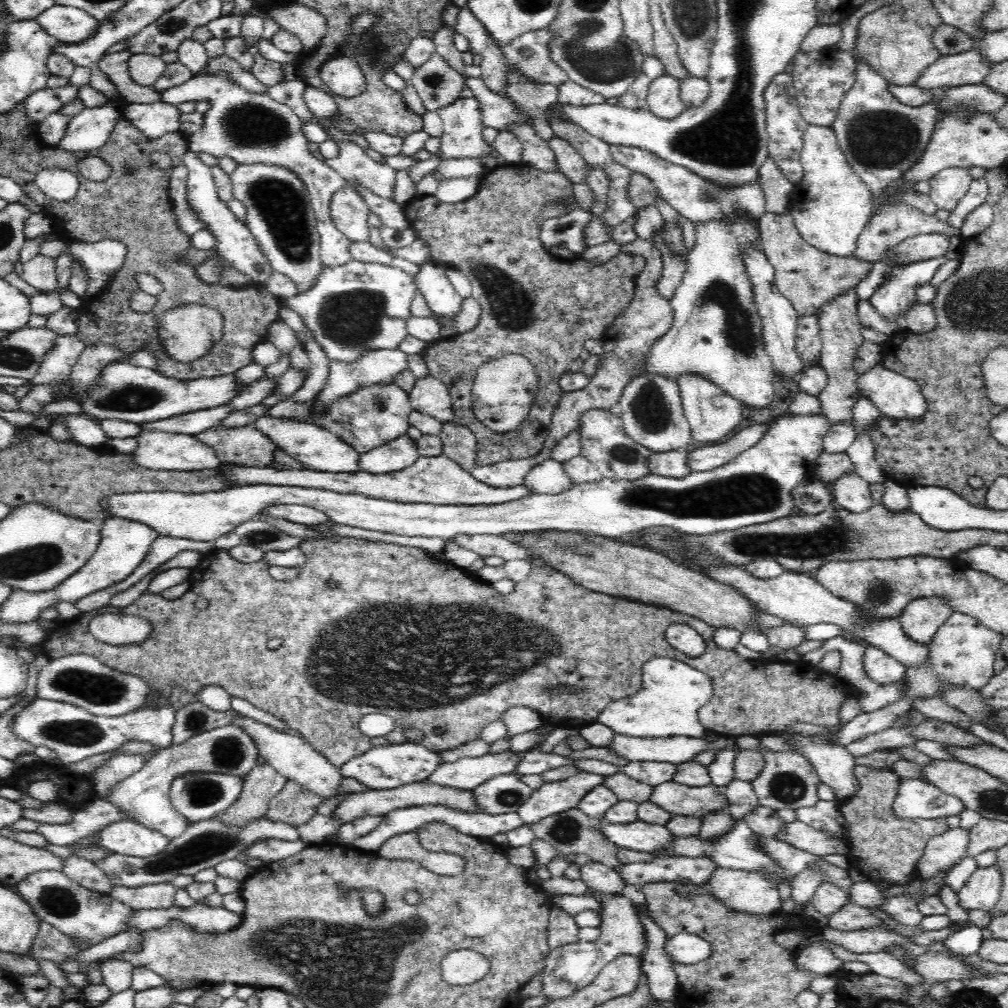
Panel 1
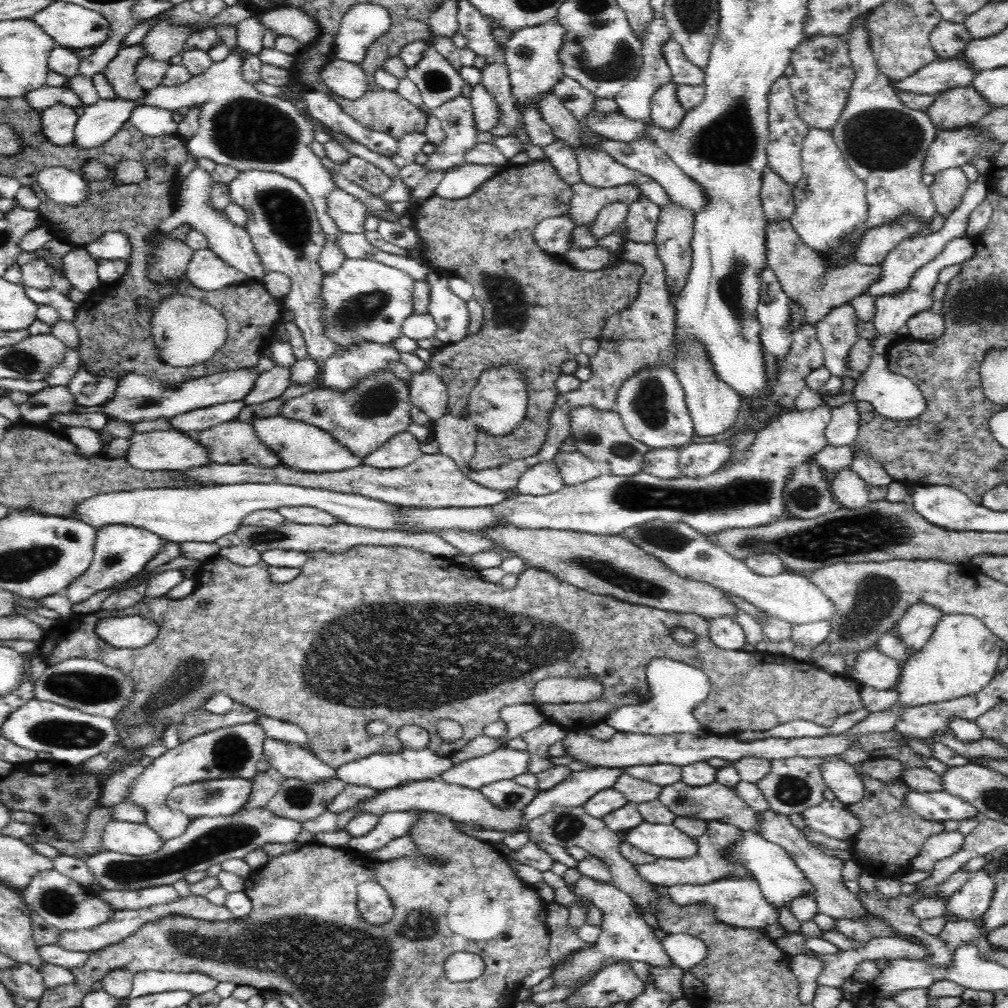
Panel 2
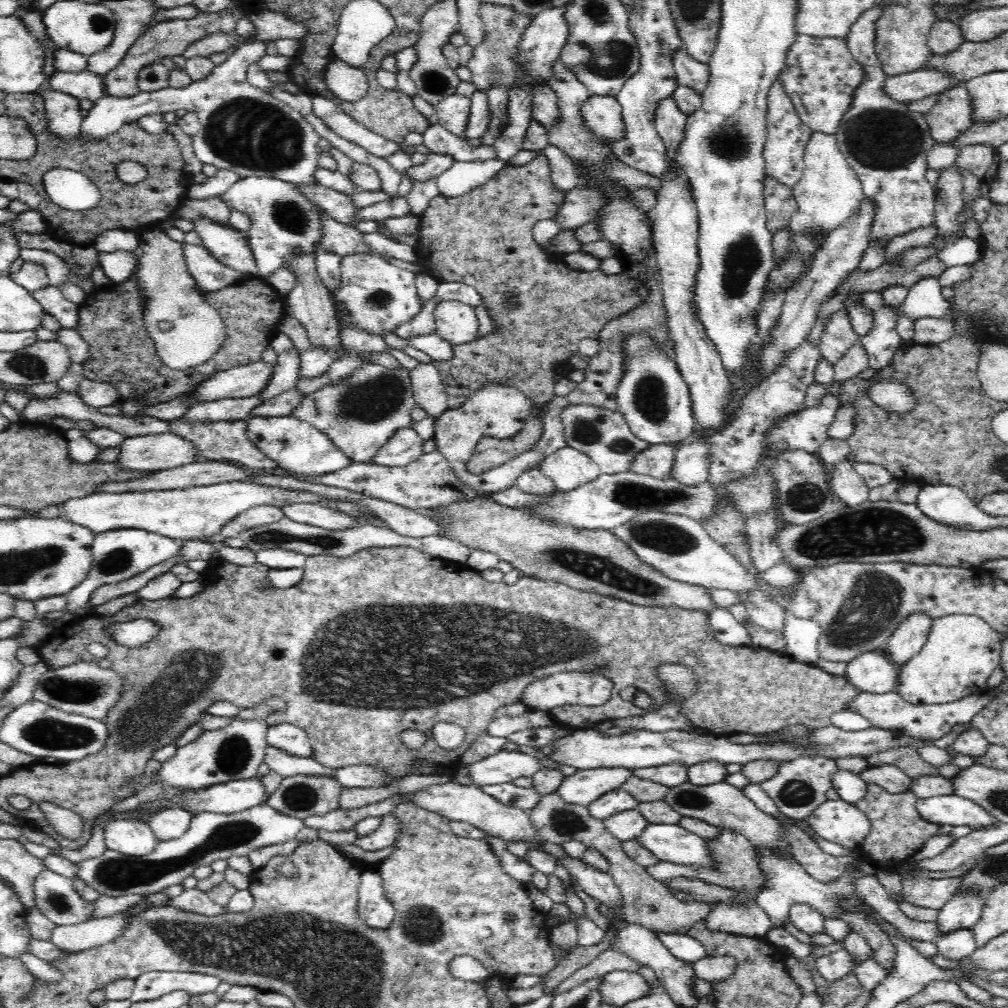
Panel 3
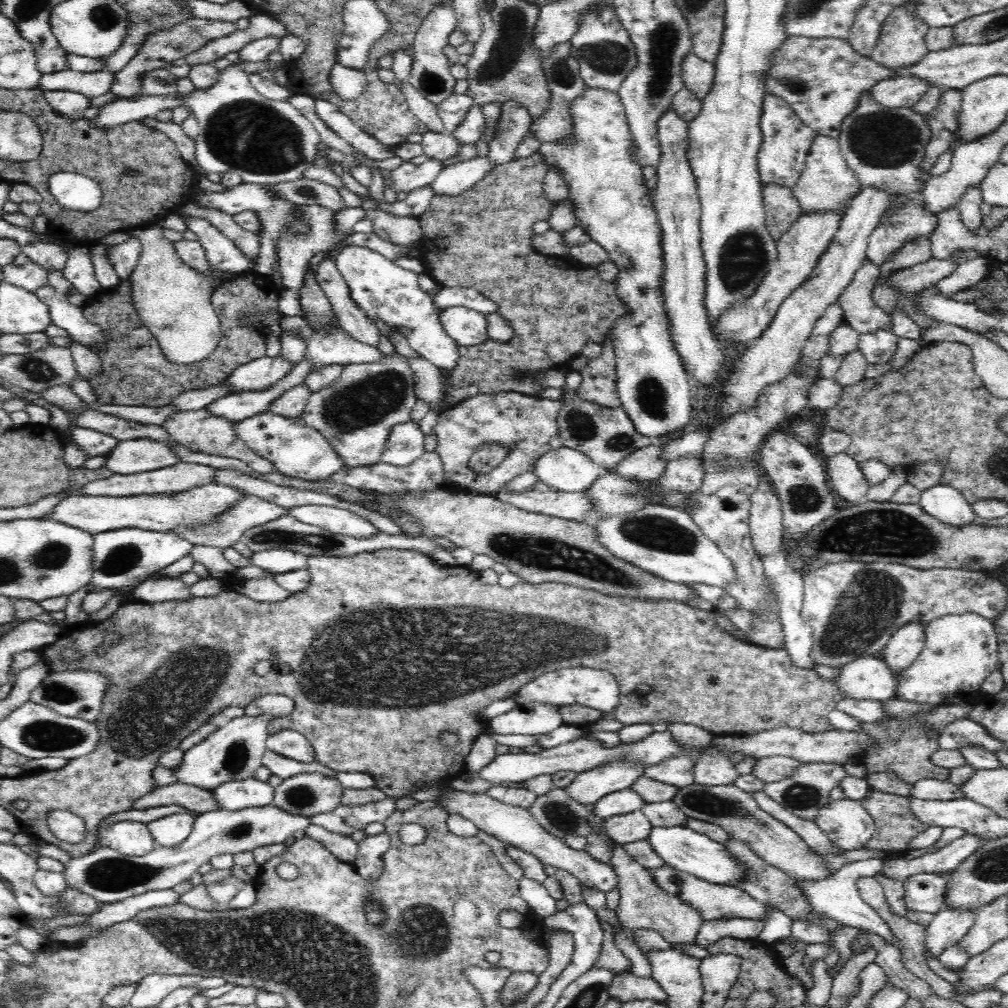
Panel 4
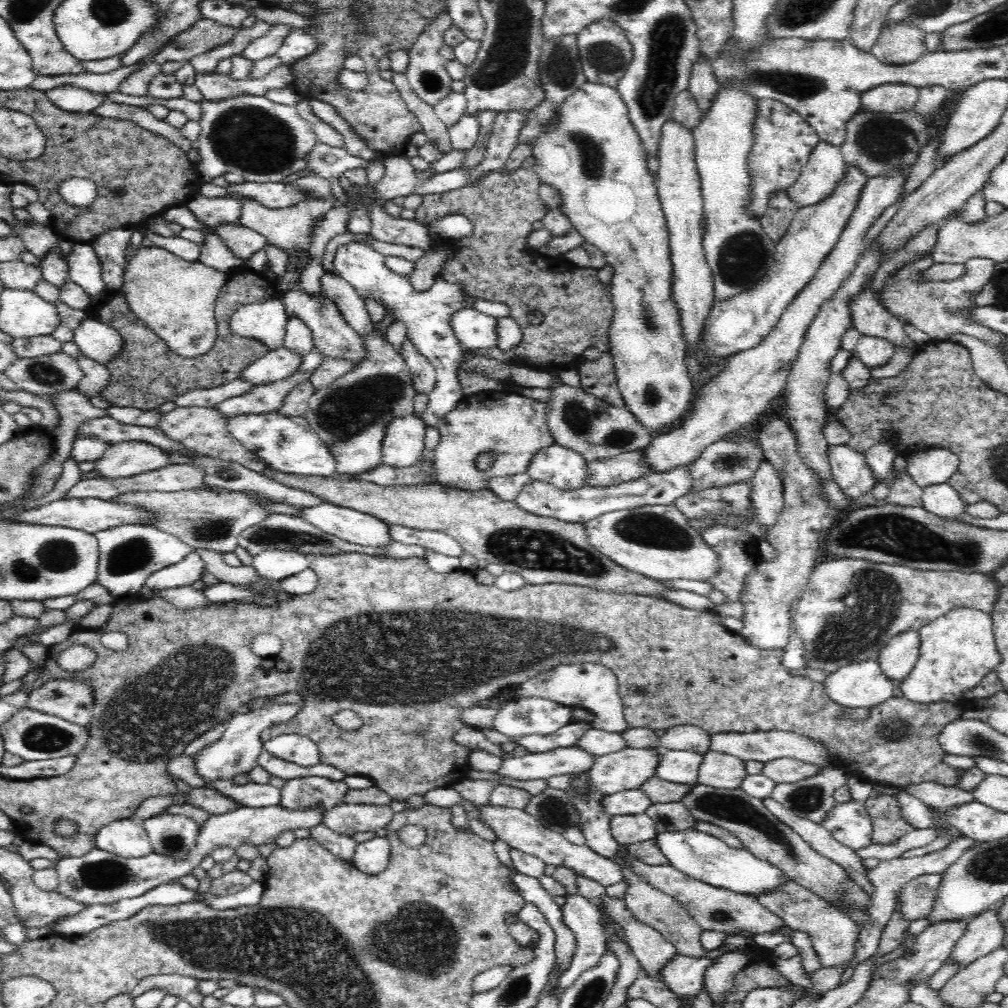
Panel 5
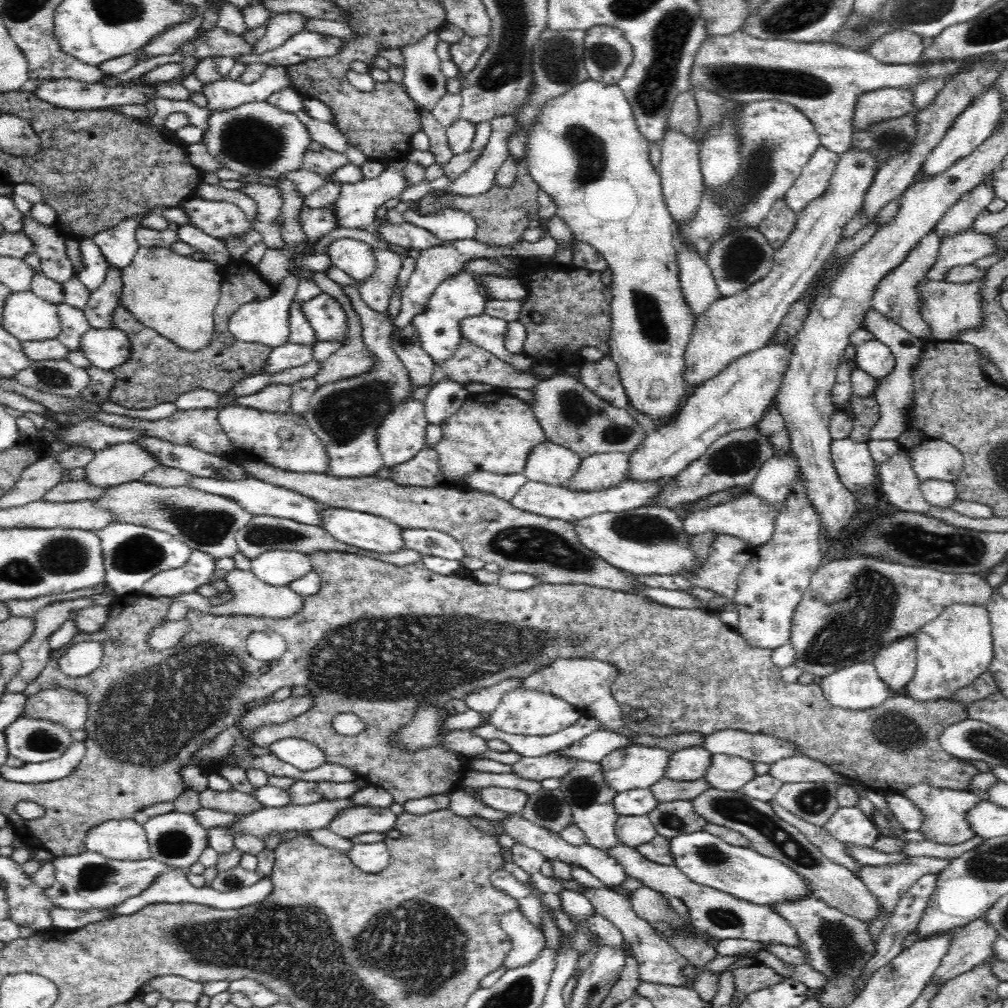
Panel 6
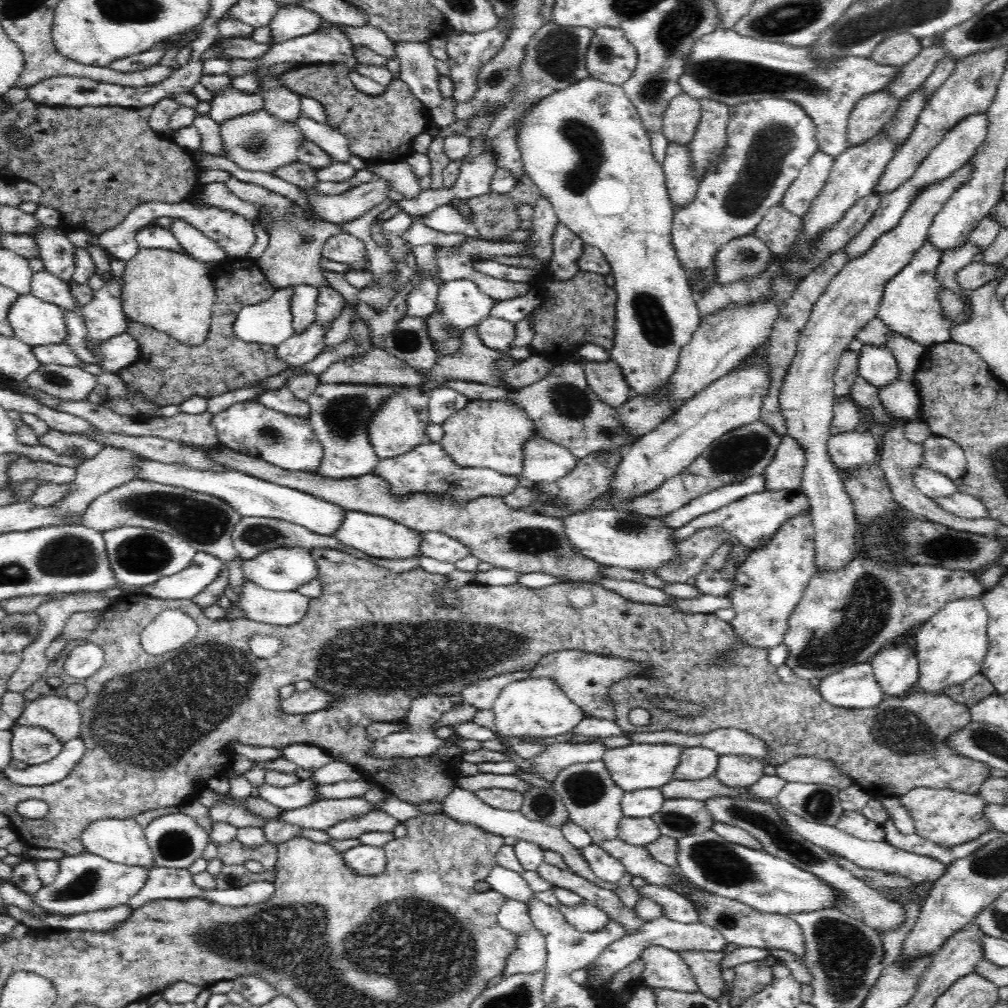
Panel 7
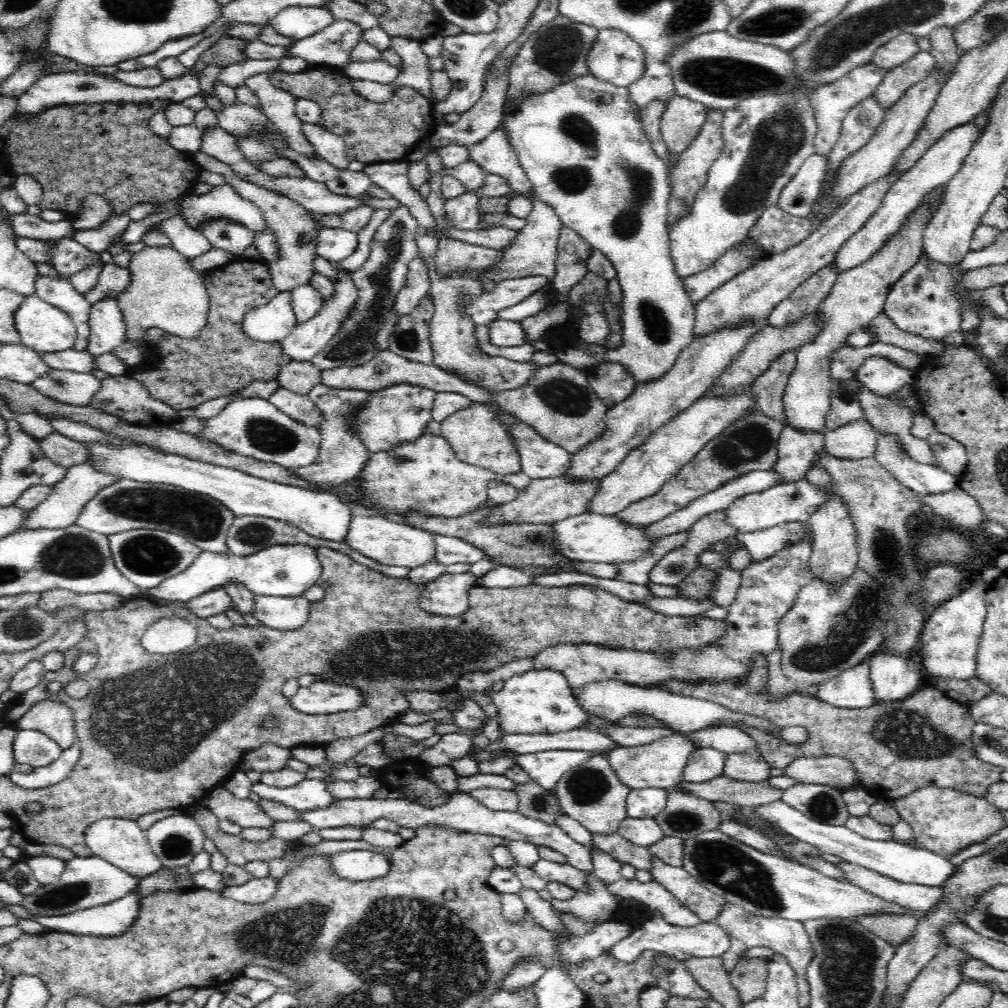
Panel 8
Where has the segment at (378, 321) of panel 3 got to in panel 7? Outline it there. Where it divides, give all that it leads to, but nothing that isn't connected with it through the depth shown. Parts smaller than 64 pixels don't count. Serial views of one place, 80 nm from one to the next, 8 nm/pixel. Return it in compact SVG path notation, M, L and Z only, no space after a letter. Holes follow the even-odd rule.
M340 232L336 236L330 236L323 247L323 257L344 265L348 265L352 271L362 272L367 270L367 249L365 242L350 233ZM460 279L445 281L437 291L437 301L435 311L425 317L428 327L428 336L433 343L433 349L438 352L438 345L434 342L448 338L448 336L458 336L464 329L475 327L481 320L491 316L491 308L498 300L491 296L486 296L478 288L478 285L470 279ZM436 387L429 393L429 419L431 423L442 424L460 412L469 399L450 387Z

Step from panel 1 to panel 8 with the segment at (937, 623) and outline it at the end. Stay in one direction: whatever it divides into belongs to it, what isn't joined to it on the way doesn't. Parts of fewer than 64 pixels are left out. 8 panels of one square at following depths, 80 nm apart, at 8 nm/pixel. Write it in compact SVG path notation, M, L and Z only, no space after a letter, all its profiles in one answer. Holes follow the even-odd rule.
M880 650L868 664L877 702L905 699L923 685L920 663L903 653L885 654Z

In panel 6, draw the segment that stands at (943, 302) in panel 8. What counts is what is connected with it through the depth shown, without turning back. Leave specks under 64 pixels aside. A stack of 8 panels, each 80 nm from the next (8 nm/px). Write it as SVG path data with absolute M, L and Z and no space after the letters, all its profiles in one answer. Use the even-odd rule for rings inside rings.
M936 229L930 230L928 234L916 244L916 248L912 248L908 252L908 256L902 260L902 264L898 264L898 268L890 269L878 281L875 288L872 306L880 314L886 318L896 321L900 327L905 328L910 334L922 339L923 342L934 341L933 334L931 334L928 323L922 318L919 313L921 307L921 294L919 291L919 284L926 279L926 273L936 264L941 240L936 235Z

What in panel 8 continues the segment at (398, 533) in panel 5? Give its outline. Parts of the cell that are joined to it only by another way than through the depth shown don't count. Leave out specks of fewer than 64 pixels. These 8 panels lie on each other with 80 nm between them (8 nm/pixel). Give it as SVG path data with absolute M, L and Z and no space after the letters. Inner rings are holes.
M444 534L433 535L435 540L435 560L437 562L450 566L450 564L458 564L458 562L469 562L473 565L479 560L489 560L483 550L464 542L461 538Z

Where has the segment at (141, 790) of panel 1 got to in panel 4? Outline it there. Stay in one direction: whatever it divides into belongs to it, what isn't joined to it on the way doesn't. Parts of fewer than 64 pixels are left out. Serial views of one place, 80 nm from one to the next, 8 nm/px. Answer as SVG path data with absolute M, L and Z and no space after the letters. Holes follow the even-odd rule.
M270 715L246 716L233 718L226 721L225 726L218 728L204 741L188 749L182 758L182 763L171 771L176 778L183 782L193 782L212 786L230 782L231 780L244 780L252 777L254 772L262 766L262 758L267 748L267 728ZM188 813L171 814L146 824L155 844L164 847L175 847L190 833L195 816Z

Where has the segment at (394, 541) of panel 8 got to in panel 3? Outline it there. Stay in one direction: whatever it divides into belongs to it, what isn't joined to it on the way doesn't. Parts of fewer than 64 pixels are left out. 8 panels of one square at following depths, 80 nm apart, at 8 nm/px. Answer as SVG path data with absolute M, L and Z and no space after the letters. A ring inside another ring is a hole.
M309 502L284 505L281 509L284 516L294 522L311 524L328 530L344 530L360 524L357 518L345 512Z

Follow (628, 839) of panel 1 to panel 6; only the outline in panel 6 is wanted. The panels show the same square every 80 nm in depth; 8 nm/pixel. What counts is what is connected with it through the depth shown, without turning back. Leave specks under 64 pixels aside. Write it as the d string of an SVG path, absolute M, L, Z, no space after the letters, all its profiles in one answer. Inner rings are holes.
M703 830L669 838L669 849L675 865L693 882L730 893L754 904L771 908L774 903L814 897L806 879L783 862L762 856L751 847L728 844L721 837Z

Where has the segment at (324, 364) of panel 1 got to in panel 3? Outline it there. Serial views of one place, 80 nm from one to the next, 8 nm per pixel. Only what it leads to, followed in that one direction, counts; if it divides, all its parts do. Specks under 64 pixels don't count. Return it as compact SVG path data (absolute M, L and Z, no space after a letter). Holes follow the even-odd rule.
M248 176L241 178L226 193L222 194L224 203L230 207L230 210L236 209L245 212L250 219L251 225L246 233L249 238L249 246L253 251L258 269L259 277L266 278L274 271L288 267L297 276L294 290L290 291L283 298L285 312L292 318L299 320L299 323L307 330L311 346L317 346L322 350L336 348L341 342L339 334L339 324L333 298L326 285L322 282L317 271L316 256L317 247L322 240L322 223L320 223L319 209L312 204L306 196L301 194L296 185L284 180L277 180L270 176Z

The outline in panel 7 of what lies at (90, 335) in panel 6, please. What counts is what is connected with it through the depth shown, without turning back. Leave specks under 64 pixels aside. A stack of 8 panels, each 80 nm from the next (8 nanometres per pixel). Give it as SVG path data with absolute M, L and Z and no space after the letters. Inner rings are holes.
M127 331L107 338L90 351L101 358L99 366L103 371L113 373L134 364L139 358L138 343Z

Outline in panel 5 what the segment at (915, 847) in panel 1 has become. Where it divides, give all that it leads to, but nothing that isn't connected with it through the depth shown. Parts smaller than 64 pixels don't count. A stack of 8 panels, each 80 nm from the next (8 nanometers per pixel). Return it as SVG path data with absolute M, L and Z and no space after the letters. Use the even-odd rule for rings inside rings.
M876 794L863 803L872 819L874 844L898 842L902 836L914 829L914 826L904 819L896 795Z

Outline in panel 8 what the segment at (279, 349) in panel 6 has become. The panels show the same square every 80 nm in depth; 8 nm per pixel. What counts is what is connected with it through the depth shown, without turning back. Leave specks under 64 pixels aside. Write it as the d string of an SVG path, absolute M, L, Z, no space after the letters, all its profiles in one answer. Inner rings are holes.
M338 269L338 280L334 282L334 296L330 300L323 302L318 314L302 324L297 324L294 330L290 332L281 342L282 352L296 362L308 362L313 356L324 350L324 347L332 340L332 337L338 334L342 324L349 316L349 312L354 310L354 306L359 298L358 289L350 278L351 271Z

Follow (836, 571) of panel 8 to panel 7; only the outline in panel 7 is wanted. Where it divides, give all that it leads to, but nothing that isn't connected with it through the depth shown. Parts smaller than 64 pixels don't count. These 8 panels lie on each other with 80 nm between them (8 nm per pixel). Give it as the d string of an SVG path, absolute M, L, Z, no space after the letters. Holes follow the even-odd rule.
M971 159L946 180L920 190L899 223L892 230L881 234L870 246L870 250L864 252L864 256L850 260L827 284L800 333L796 354L783 380L779 403L787 424L787 434L801 444L805 454L800 485L809 500L814 525L814 556L820 572L844 568L856 557L854 534L857 522L854 503L844 488L838 467L828 455L828 438L831 436L830 424L835 404L834 372L856 333L877 316L885 284L905 268L912 256L922 248L934 216L942 210L946 201L970 181L971 173L975 172L972 167Z

